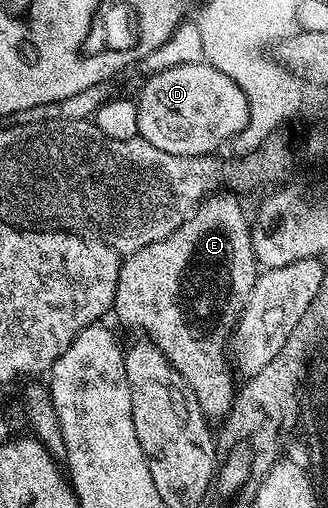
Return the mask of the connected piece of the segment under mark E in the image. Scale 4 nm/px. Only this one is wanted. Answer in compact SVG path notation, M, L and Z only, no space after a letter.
M214 192L203 198L192 216L179 224L171 236L139 248L122 261L112 309L123 325L141 330L137 332L161 349L183 380L187 380L201 411L210 420L224 419L233 407L235 374L227 361L227 343L259 273L259 263L253 257L250 219L245 219L244 208L231 195L221 193Z

